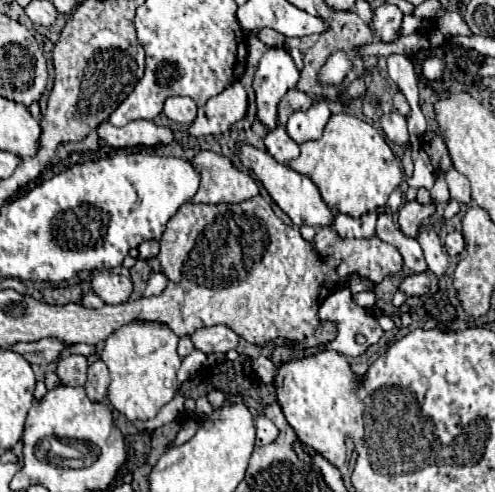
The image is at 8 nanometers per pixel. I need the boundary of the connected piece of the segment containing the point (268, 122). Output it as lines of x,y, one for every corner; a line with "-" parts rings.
269,49
255,71
253,91
257,101
257,119
271,131
277,127
277,105
289,89
295,89
299,71
285,49

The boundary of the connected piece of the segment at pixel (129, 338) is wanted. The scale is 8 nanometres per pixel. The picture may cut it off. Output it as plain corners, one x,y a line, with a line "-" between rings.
129,323
115,331
101,351
101,359
111,371
109,403
129,421
153,419
157,411
169,403
179,391
177,371
181,359
177,355
179,337
159,323

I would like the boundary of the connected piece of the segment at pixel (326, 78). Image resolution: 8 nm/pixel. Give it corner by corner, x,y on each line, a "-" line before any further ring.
337,51
337,53
333,53
333,55
327,59
327,63
323,65
323,69
321,69
321,73
319,73
319,79
321,79
323,83
337,85
337,83
343,81
343,77
345,77
347,71
349,71
349,67
351,67
351,63
349,63
347,55
345,55
343,51

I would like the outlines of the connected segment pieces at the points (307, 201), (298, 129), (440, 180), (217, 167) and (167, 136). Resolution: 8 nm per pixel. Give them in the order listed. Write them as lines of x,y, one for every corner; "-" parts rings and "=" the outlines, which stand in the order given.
239,143
239,145
237,145
237,157
241,159
241,163
243,163
249,171
253,171
253,173
259,177
259,181
263,183
263,187
267,189
267,193
271,195
271,199
279,205
279,209
281,209
283,213
289,215
289,219
291,219
297,227
301,227
301,225
325,227
325,225
329,225
329,223
333,221
331,209
323,203
319,189
315,187
315,183
313,183
309,177
305,177
305,175
293,171
289,165
277,163
267,151
257,149
257,147
253,147
253,145
247,145
247,143
=
319,99
317,103
313,103
307,111
295,111
291,115
291,119
287,121
285,129
289,133
289,137
301,145
305,141
315,141
321,137
325,123
329,121
331,111
329,111
329,103
327,99
=
439,175
437,179
435,179
435,183
433,183
433,187
431,187
431,199
433,201
449,201
449,191
447,191
447,181
445,181
445,177
443,175
=
199,151
191,163
201,177
201,185
189,203
241,203
259,195
257,183
247,173
237,171
223,155
=
107,121
97,129
99,137
113,149
127,147
153,147
157,143
171,143
173,133
167,127
155,125
151,121
131,121
125,127
113,127

